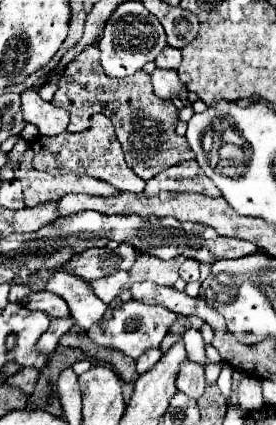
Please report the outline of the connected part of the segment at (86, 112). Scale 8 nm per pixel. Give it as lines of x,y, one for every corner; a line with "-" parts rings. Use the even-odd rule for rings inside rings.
95,45
87,47
87,51
83,51
83,55
79,55
71,67
67,67
67,75
59,81
51,103
69,111
71,123
67,131
71,133
87,129
91,115
107,115
115,125
127,165
145,181
175,163
195,159
195,153
191,151
187,139
175,133
175,125
179,121
177,107
171,101
155,95
149,75
145,71
137,71
135,75
123,79
107,77
99,63
99,49

